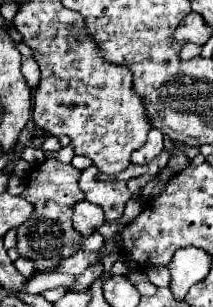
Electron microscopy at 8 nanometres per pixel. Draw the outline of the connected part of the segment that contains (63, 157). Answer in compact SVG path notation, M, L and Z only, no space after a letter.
M68 145L66 147L63 147L60 149L60 151L57 152L46 152L45 157L49 159L49 157L53 157L63 163L71 163L73 157L74 157L74 149L71 145Z

